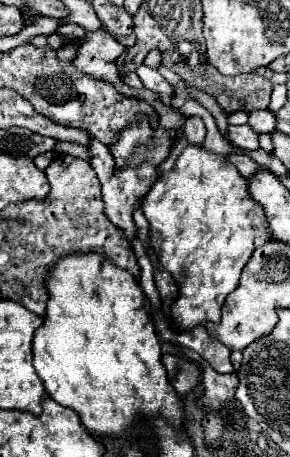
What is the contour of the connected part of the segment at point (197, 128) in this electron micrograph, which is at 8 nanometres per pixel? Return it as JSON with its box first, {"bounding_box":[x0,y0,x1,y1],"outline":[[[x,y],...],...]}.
{"bounding_box":[184,117,206,145],"outline":[[[188,117],[184,123],[184,137],[188,143],[194,145],[202,145],[204,137],[206,137],[206,127],[204,121],[200,117]]]}

